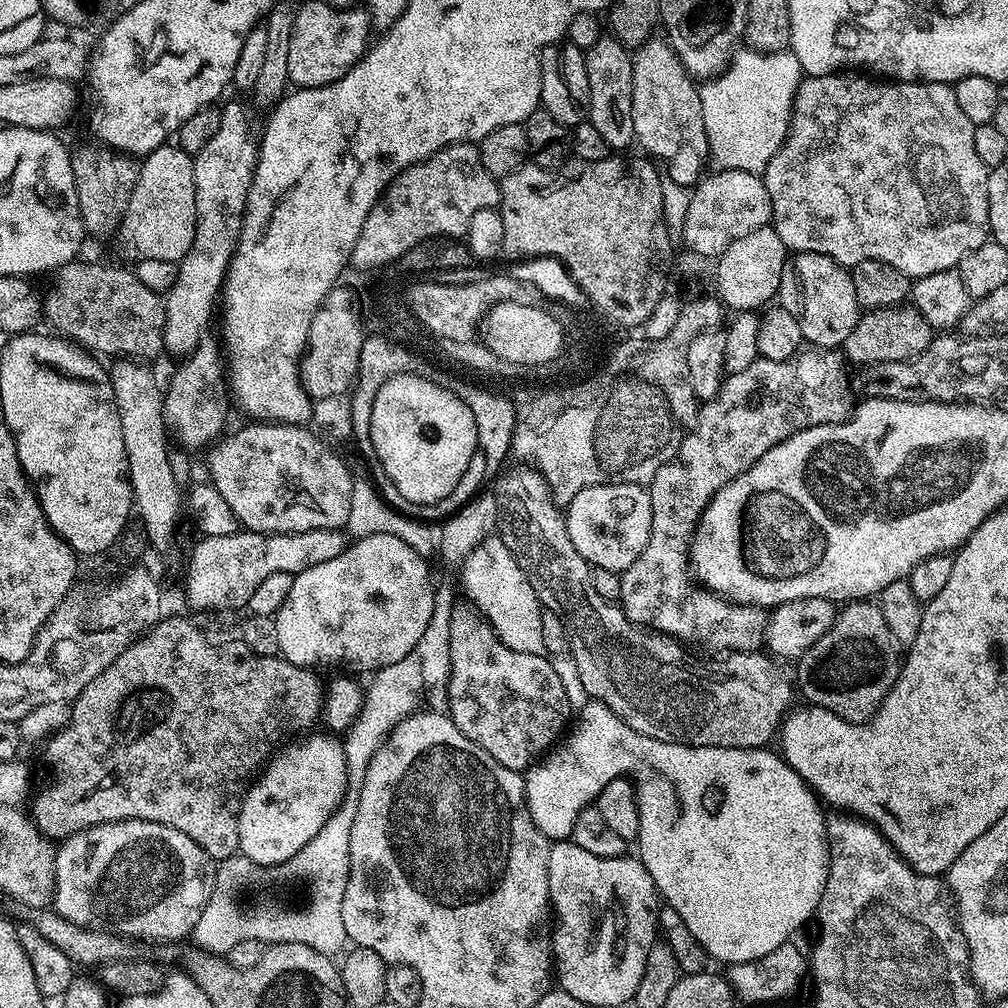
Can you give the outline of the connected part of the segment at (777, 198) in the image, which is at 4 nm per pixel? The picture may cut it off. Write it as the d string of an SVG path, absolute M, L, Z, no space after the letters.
M833 74L801 79L792 103L792 120L788 124L788 136L774 154L774 158L770 158L762 173L764 185L770 194L771 227L775 228L778 238L782 238L785 249L793 253L822 254L845 266L877 260L894 266L894 270L910 278L938 274L938 270L947 268L955 269L967 252L985 244L990 236L988 226L990 169L984 165L982 158L978 158L978 149L974 147L975 129L976 125L972 124L970 118L966 118L965 112L958 107L958 98L954 98L951 83L881 82L864 74Z

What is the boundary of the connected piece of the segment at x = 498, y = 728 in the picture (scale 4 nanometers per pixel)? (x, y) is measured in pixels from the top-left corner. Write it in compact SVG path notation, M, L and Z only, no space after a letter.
M453 607L450 618L447 715L490 758L523 773L565 731L570 705L560 672L547 655L510 650L475 607L467 607Z

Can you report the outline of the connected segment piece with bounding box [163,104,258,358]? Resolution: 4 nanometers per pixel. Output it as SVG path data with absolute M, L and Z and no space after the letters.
M228 104L223 105L220 108L220 125L218 131L215 132L214 138L210 138L210 142L206 142L206 146L202 146L202 150L195 153L192 169L194 170L194 190L196 191L196 229L194 230L194 242L190 246L190 250L182 259L178 262L176 270L176 281L174 286L163 297L165 324L164 324L164 349L165 353L173 352L176 358L183 358L188 355L189 352L194 351L200 342L200 339L207 328L208 323L212 320L212 307L217 307L218 297L222 292L222 285L224 278L228 274L228 263L232 261L232 252L236 249L236 239L240 236L240 227L244 225L244 211L246 210L246 202L248 201L248 191L252 185L252 175L256 173L256 158L258 155L258 140L257 137L252 137L252 124L248 121L248 112L240 104Z

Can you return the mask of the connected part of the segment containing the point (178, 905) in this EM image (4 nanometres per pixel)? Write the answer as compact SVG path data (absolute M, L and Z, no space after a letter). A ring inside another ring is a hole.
M130 820L125 823L125 826L121 826L119 823L107 825L107 828L101 826L95 829L96 841L93 844L92 836L91 831L69 836L56 849L56 883L51 898L56 913L83 928L115 932L118 936L131 938L137 942L149 942L148 940L152 940L151 942L180 942L183 941L183 936L185 938L191 937L193 930L196 928L196 923L202 918L204 907L208 905L208 900L212 897L214 891L214 864L213 861L208 859L208 855L200 849L199 845L188 838L186 834L170 827L168 824L159 824L150 820ZM100 892L102 895L108 896L108 900L100 900Z

